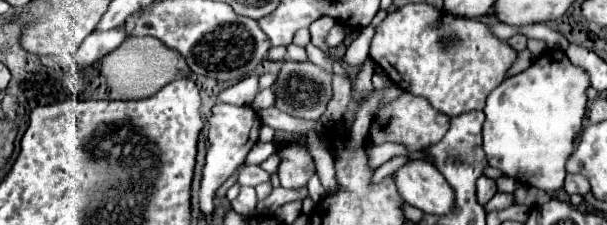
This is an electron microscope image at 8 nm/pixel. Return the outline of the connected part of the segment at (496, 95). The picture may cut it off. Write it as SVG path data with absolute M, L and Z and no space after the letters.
M548 50L532 66L494 88L486 100L484 152L488 164L506 176L540 188L548 194L562 190L566 158L574 150L574 138L586 112L588 76L572 66L562 50Z

